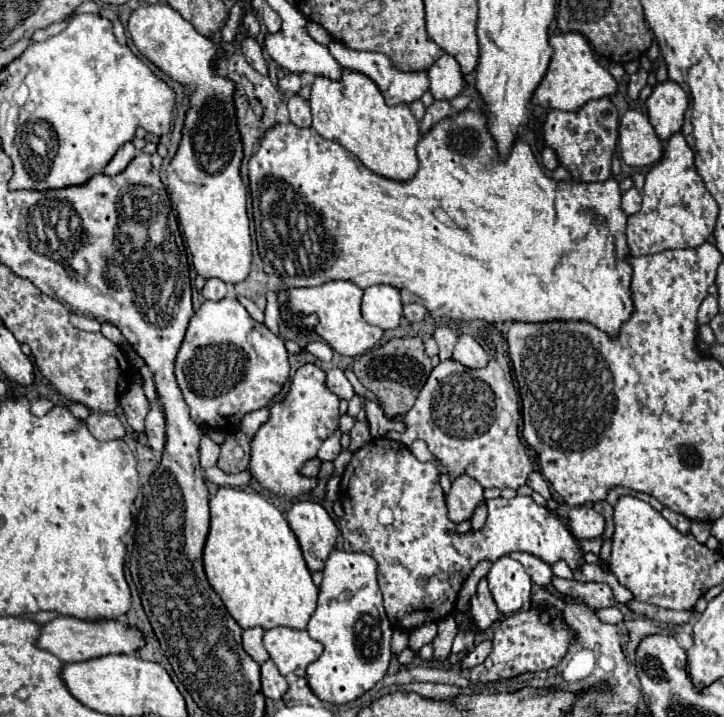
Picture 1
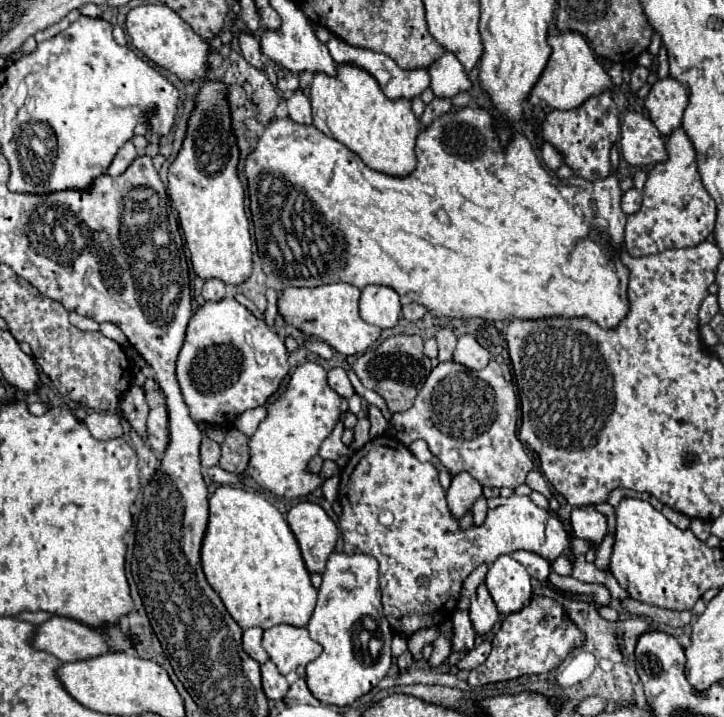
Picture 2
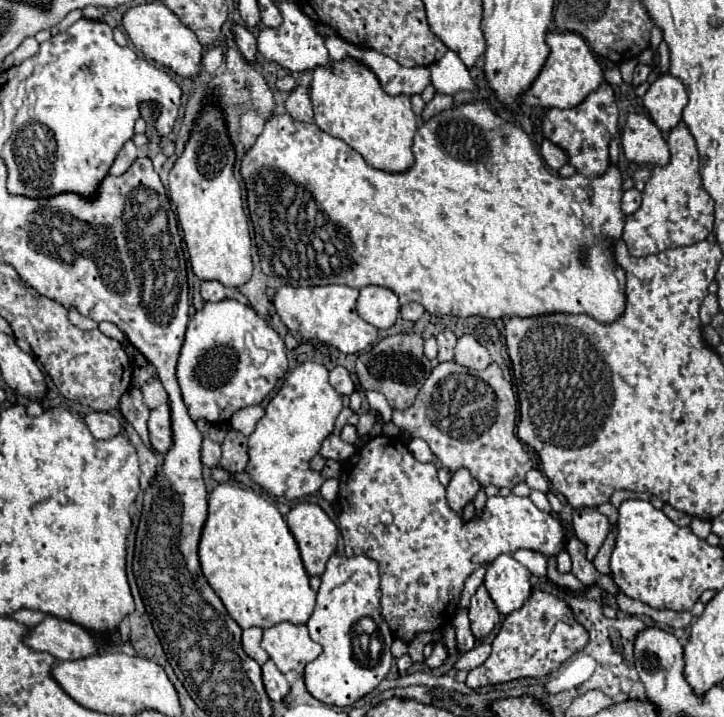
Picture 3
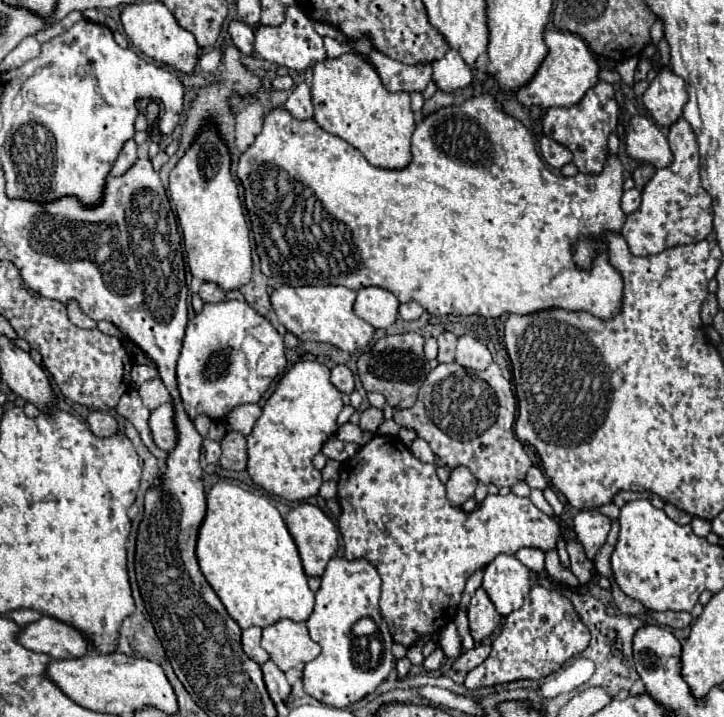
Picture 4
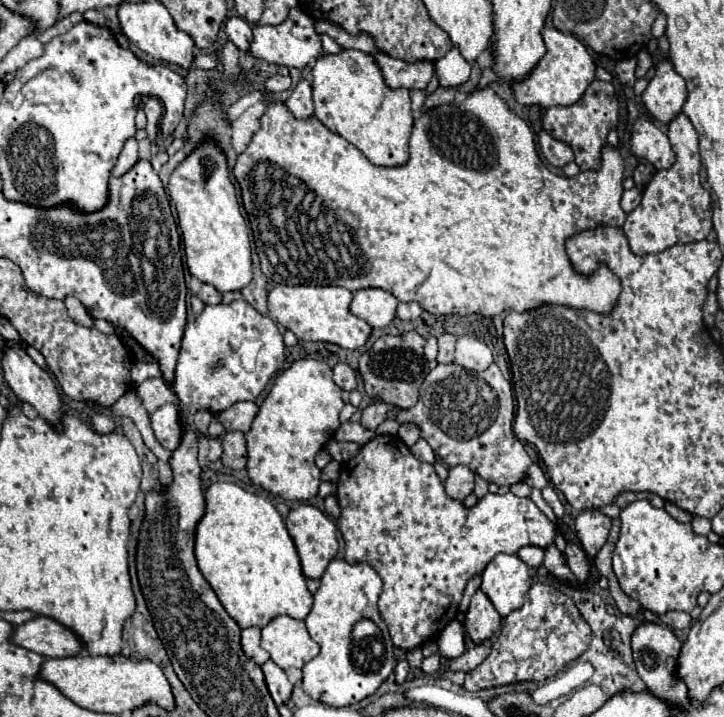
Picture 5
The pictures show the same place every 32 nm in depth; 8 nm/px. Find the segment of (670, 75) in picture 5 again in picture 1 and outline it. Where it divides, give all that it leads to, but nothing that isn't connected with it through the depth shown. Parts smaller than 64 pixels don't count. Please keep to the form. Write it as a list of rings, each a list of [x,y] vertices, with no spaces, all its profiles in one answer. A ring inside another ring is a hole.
[[[666,80],[654,86],[650,98],[646,100],[646,108],[650,124],[656,128],[662,140],[668,140],[682,128],[688,104],[688,94],[676,82]]]

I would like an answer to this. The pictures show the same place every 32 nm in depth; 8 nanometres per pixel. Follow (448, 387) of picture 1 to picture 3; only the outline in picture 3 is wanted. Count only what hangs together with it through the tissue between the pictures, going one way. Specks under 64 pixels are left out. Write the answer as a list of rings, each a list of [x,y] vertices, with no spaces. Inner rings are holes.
[[[444,362],[438,364],[426,382],[422,384],[418,398],[414,406],[408,410],[394,410],[392,422],[408,432],[412,438],[422,438],[428,442],[430,450],[438,456],[442,466],[446,466],[450,472],[458,468],[468,468],[470,474],[482,484],[482,486],[508,486],[514,488],[516,484],[524,482],[526,472],[532,468],[532,460],[528,458],[522,442],[518,440],[514,428],[516,428],[516,394],[512,390],[512,384],[504,380],[502,370],[496,362],[492,362],[486,370],[476,372],[468,370],[456,362]]]

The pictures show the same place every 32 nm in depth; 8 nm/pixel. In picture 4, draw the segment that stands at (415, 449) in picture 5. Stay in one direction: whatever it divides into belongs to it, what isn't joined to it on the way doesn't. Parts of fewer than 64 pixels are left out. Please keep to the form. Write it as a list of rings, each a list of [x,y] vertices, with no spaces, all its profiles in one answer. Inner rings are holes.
[[[422,438],[414,440],[414,444],[410,446],[410,452],[412,452],[418,460],[422,460],[422,462],[434,462],[434,460],[436,460],[436,458],[434,458],[434,452],[432,452],[430,446],[428,446],[428,442],[422,440]]]

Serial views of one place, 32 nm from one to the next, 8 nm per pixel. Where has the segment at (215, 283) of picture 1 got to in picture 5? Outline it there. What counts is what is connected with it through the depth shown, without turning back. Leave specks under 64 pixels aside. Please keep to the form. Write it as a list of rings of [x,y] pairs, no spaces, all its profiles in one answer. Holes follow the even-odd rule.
[[[202,284],[202,288],[198,290],[198,298],[200,298],[204,304],[218,304],[218,302],[222,300],[222,294],[220,294],[216,288],[212,288],[212,286],[208,286],[208,284]]]

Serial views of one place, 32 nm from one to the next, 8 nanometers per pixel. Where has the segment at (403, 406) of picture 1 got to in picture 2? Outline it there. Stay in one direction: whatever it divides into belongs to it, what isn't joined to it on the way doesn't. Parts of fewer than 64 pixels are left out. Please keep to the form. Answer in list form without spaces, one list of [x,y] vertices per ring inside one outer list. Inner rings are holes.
[[[406,334],[390,336],[390,338],[382,340],[378,346],[360,354],[354,364],[354,372],[360,378],[360,382],[366,388],[382,394],[382,398],[386,400],[392,414],[404,412],[414,404],[418,390],[422,388],[424,380],[428,378],[428,374],[432,370],[430,358],[424,356],[424,352],[422,352],[422,344],[424,344],[424,340],[416,334],[414,336],[406,336]]]

